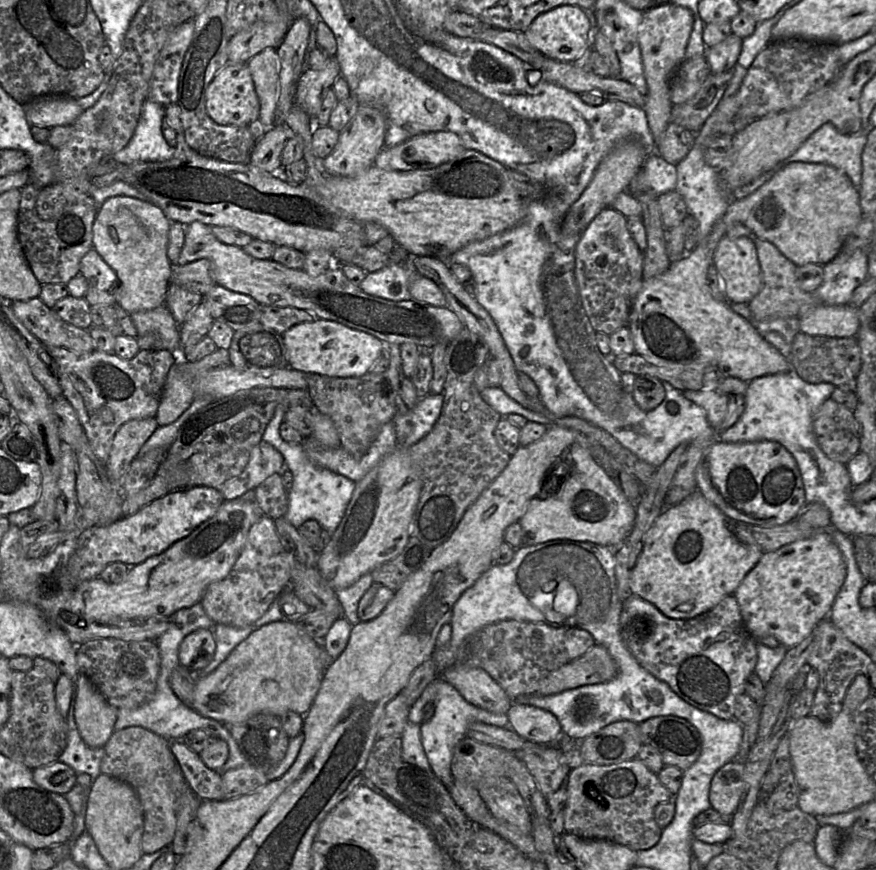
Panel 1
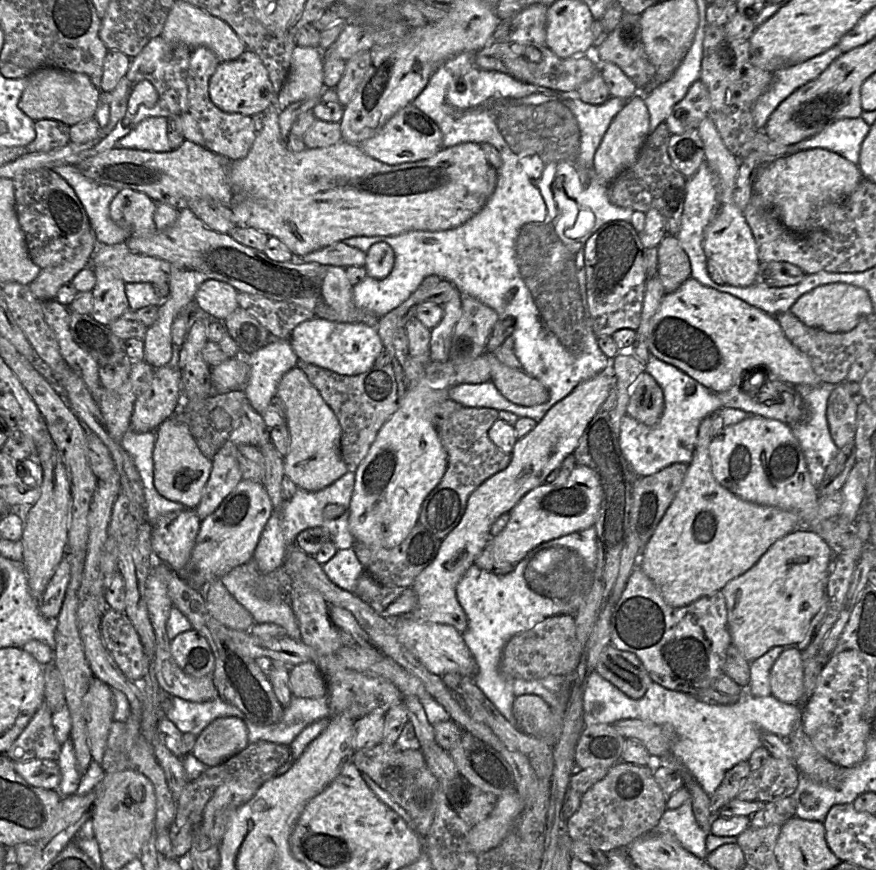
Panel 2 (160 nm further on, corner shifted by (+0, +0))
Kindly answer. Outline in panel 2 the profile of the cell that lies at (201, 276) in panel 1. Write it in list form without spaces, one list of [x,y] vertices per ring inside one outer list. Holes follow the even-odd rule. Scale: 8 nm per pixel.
[[[124,242],[97,245],[90,265],[112,270],[125,283],[169,283],[171,276],[171,264],[168,261],[134,253]]]

